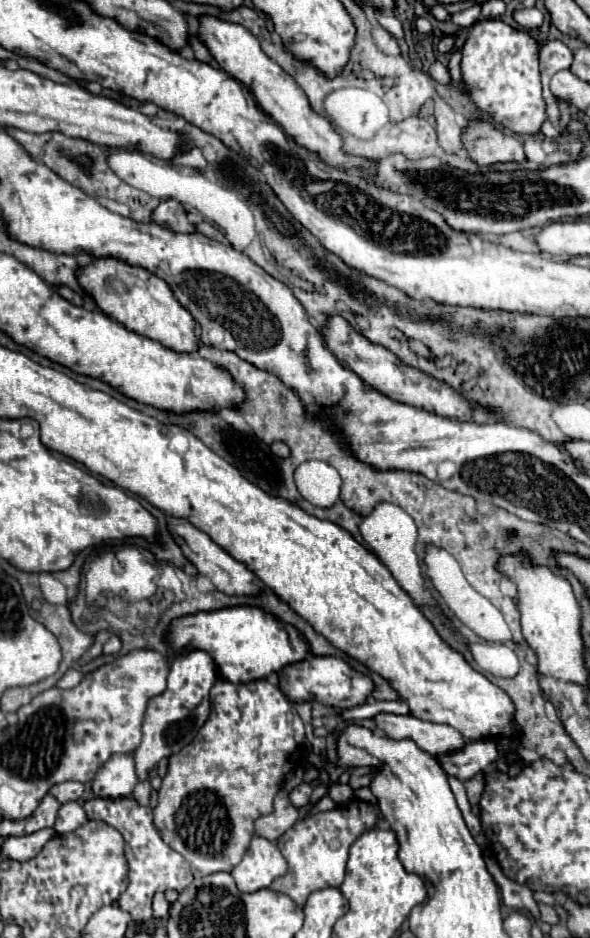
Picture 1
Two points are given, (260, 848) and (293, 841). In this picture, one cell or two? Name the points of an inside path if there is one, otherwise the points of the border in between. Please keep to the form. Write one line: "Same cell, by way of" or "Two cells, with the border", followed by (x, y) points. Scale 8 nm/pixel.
Two cells, with the border (270, 887), (278, 878), (284, 877), (284, 874), (287, 872), (286, 859), (282, 856), (277, 843)

